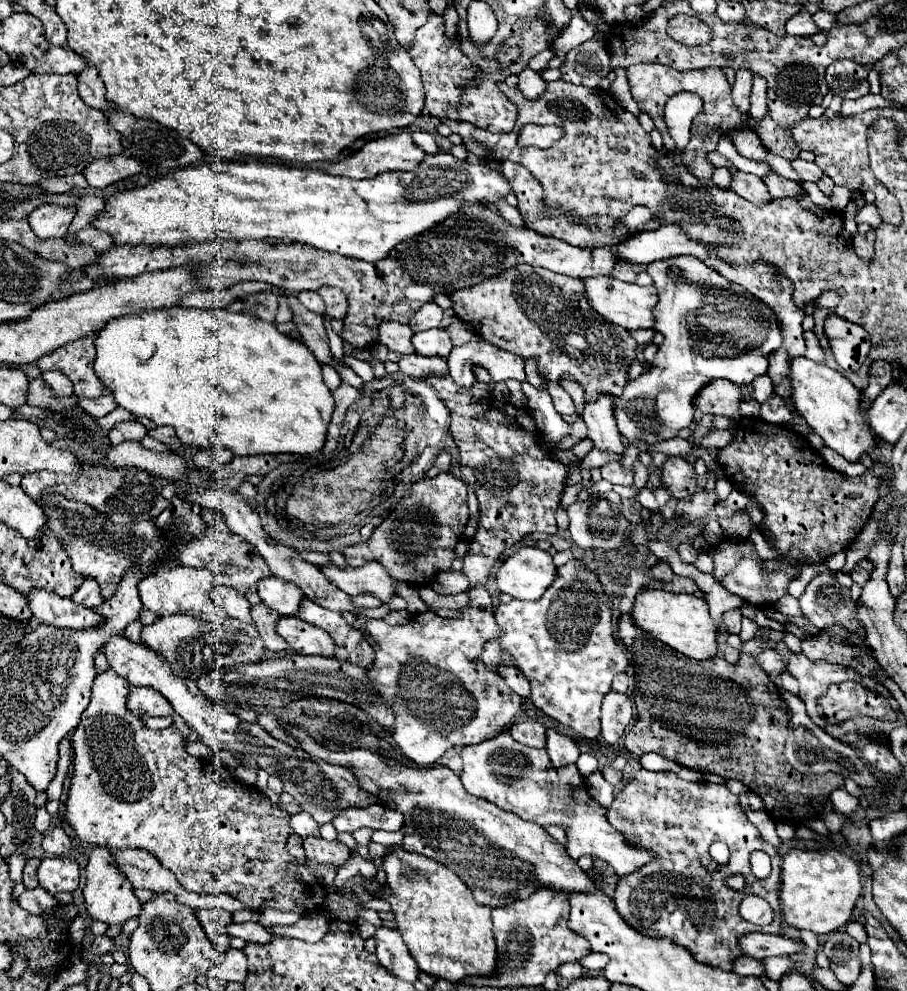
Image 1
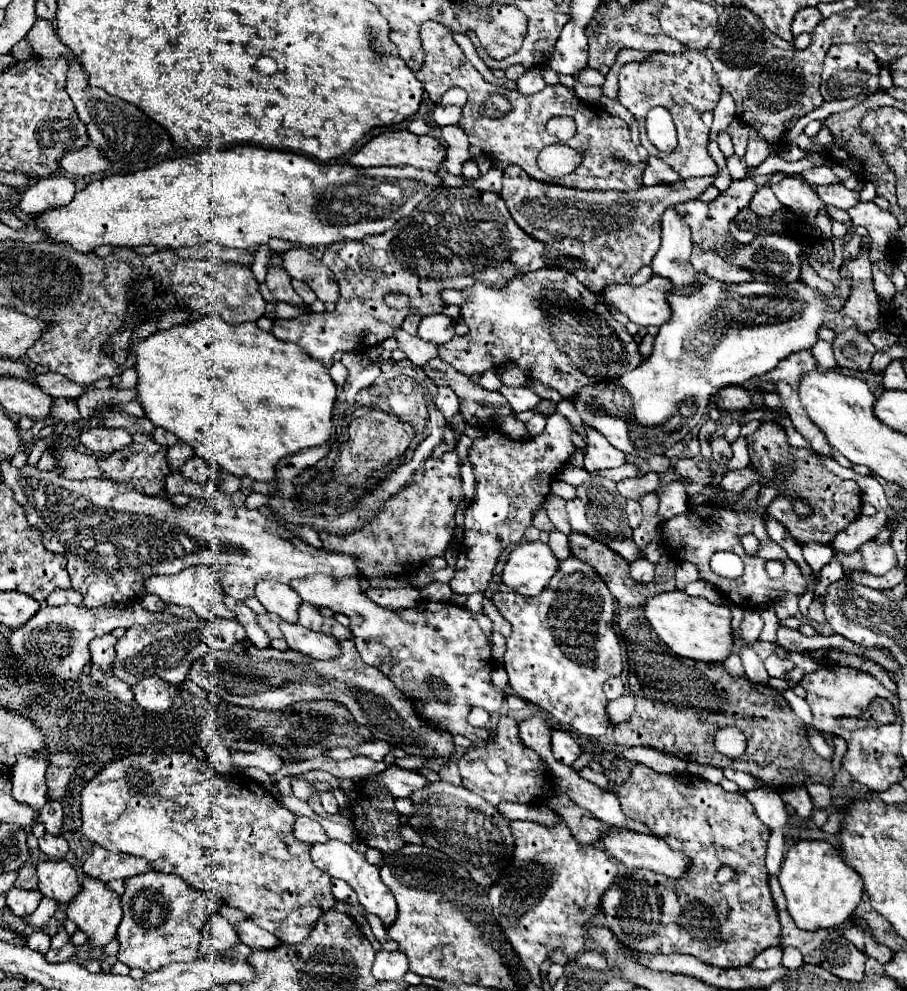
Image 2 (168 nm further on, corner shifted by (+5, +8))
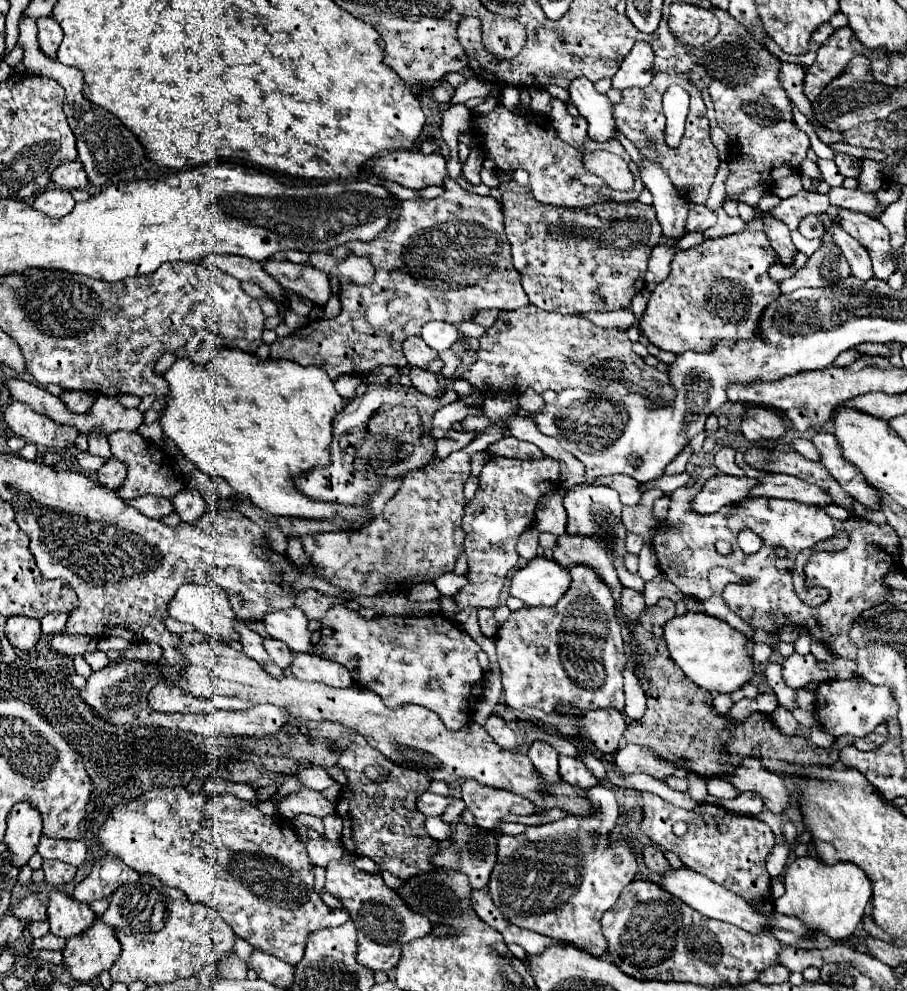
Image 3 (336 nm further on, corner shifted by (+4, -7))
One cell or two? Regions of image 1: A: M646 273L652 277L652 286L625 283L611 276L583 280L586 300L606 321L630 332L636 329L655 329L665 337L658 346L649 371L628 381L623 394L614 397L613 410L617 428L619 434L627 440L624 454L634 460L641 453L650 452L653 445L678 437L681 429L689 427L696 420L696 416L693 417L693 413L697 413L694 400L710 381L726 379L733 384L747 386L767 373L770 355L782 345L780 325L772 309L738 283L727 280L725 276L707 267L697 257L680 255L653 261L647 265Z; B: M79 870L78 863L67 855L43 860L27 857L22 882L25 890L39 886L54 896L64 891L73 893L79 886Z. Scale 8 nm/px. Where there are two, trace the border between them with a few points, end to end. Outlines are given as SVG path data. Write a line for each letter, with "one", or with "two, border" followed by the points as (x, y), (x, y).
A: two, border (652, 285), (657, 291), (657, 302), (652, 310), (654, 328)
B: two, border (41, 860), (36, 870), (38, 885)

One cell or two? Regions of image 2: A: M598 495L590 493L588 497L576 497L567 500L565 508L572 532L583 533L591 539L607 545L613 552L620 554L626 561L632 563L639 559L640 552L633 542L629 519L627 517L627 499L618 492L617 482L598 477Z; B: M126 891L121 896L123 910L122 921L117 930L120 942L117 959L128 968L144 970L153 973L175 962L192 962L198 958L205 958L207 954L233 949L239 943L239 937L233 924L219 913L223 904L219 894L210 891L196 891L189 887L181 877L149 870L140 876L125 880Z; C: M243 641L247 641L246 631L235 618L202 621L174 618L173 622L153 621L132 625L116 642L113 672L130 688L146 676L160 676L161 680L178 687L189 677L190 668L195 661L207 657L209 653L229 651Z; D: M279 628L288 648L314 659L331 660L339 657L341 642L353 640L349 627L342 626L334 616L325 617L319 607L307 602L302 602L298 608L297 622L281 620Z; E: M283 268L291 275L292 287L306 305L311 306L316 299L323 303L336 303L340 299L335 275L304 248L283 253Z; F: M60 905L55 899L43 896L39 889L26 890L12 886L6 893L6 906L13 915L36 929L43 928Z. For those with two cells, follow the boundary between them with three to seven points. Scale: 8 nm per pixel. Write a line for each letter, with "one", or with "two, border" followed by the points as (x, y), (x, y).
A: one
B: two, border (218, 912), (214, 912), (203, 925), (197, 949), (199, 957)
C: one
D: two, border (296, 622), (313, 630), (331, 634), (341, 641)
E: two, border (293, 280), (302, 280), (317, 298)
F: two, border (43, 896), (32, 912), (20, 917)

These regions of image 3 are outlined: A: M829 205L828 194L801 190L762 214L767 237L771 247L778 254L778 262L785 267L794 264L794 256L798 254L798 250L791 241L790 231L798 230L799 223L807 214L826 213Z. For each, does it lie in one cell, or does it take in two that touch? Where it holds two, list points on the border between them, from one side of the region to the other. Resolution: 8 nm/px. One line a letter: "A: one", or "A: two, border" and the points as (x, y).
A: two, border (767, 213), (779, 219), (790, 230)

